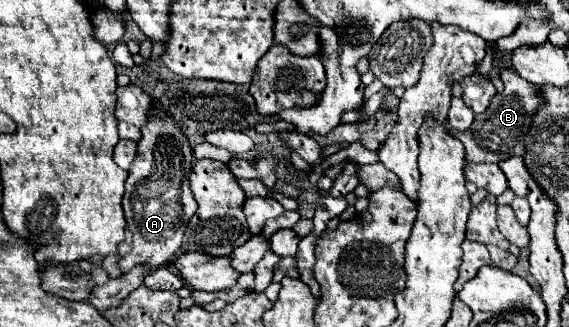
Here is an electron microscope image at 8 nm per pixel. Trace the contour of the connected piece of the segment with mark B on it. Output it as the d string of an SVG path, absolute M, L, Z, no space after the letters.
M504 68L500 72L500 80L504 82L504 92L492 98L488 110L478 114L474 118L474 124L466 132L448 130L464 144L466 164L500 164L510 156L524 156L524 142L526 132L530 132L530 120L534 118L534 112L538 112L538 108L546 104L546 100L540 96L540 88L530 84L528 80L522 80L522 76L518 76L518 72L514 72L512 68Z

